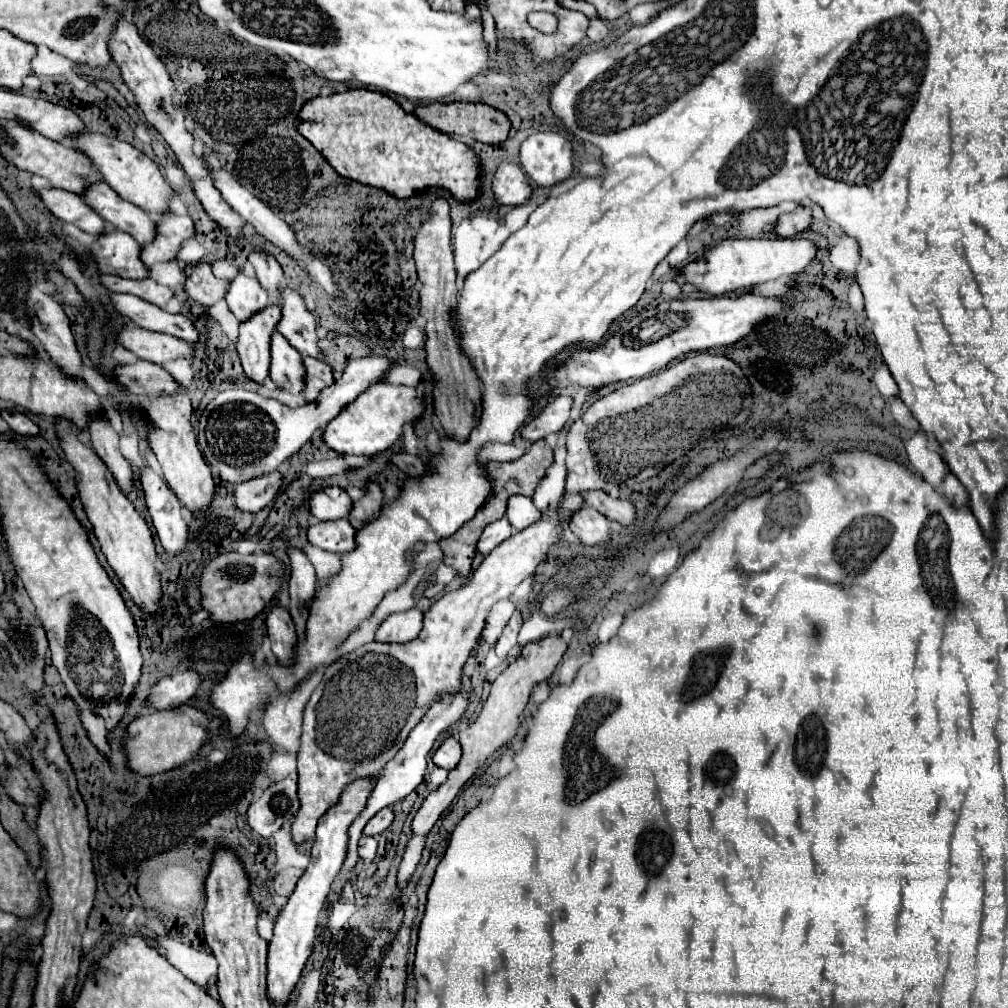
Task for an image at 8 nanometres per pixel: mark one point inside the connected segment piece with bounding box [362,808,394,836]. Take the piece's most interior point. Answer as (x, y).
(383, 819)

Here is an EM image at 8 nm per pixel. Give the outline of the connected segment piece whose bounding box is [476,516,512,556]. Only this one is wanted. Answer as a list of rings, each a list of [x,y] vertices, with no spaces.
[[[504,516],[484,528],[484,532],[482,532],[482,536],[480,536],[478,544],[476,544],[476,552],[478,552],[480,556],[486,556],[486,554],[490,554],[498,544],[502,544],[504,540],[508,540],[510,536],[512,536],[512,526],[510,526],[510,522],[506,520],[506,516]]]

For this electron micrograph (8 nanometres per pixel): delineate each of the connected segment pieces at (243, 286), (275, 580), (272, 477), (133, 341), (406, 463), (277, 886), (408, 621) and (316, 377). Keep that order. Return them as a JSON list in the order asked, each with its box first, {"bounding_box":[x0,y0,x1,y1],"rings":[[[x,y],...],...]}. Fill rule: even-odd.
[{"bounding_box":[226,272,268,322],"rings":[[[240,272],[230,282],[226,302],[228,302],[230,312],[240,322],[246,322],[268,306],[268,294],[264,294],[264,290],[260,290],[260,282],[256,282],[254,278],[248,278]]]},{"bounding_box":[200,552,284,622],"rings":[[[238,552],[222,554],[208,562],[202,572],[200,592],[202,592],[202,608],[210,612],[210,618],[216,622],[240,622],[250,620],[260,614],[280,590],[280,572],[284,564],[272,554],[250,554],[242,556]]]},{"bounding_box":[234,470,284,514],"rings":[[[276,470],[276,472],[260,476],[260,478],[252,478],[248,482],[236,484],[234,486],[236,506],[244,512],[254,512],[254,514],[260,512],[280,494],[282,480],[284,480],[284,474],[280,470]]]},{"bounding_box":[118,326,194,364],"rings":[[[124,326],[118,332],[118,342],[132,350],[136,356],[150,360],[154,364],[166,364],[176,358],[194,358],[194,346],[178,340],[170,334],[160,332],[148,332],[142,328],[130,328]]]},{"bounding_box":[392,452,428,476],"rings":[[[400,452],[392,458],[392,462],[404,470],[408,476],[422,476],[428,468],[426,468],[426,462],[420,460],[418,456],[412,456],[412,454],[406,454],[406,452]]]},{"bounding_box":[272,868,302,896],"rings":[[[286,868],[286,870],[280,870],[274,878],[272,878],[272,888],[276,894],[280,896],[290,896],[290,892],[294,890],[298,878],[302,876],[302,870],[300,868]]]},{"bounding_box":[376,608,424,644],"rings":[[[418,608],[390,614],[380,624],[376,632],[376,640],[378,642],[398,642],[398,644],[410,642],[422,630],[422,618],[424,618],[424,612]]]},{"bounding_box":[304,358,334,402],"rings":[[[304,358],[304,366],[308,370],[308,378],[306,378],[306,390],[304,396],[314,402],[318,398],[318,394],[334,384],[334,376],[332,376],[332,368],[318,360],[318,358]]]}]

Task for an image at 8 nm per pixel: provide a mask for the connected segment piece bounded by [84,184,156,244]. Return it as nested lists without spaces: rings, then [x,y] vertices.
[[[108,184],[88,190],[84,200],[108,222],[110,228],[132,234],[132,238],[136,238],[140,244],[150,244],[154,240],[156,222],[148,216],[148,212],[134,206],[132,202],[122,200]]]

